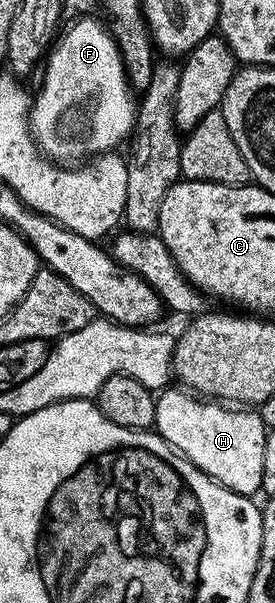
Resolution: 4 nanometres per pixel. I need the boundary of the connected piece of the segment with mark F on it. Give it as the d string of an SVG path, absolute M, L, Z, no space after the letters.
M76 19L66 29L59 34L58 40L47 54L43 66L44 82L40 85L40 94L36 93L32 102L31 131L32 138L44 157L56 163L80 163L85 159L111 153L118 147L115 145L123 146L129 140L132 127L136 124L138 101L128 73L124 70L120 48L107 28L96 19Z

